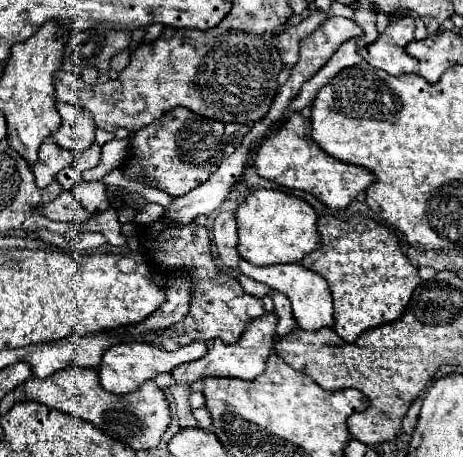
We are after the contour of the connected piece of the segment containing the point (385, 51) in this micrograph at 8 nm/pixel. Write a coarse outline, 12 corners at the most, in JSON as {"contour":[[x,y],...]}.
{"contour":[[413,17],[391,23],[359,55],[375,69],[405,75],[417,59],[413,41]]}

